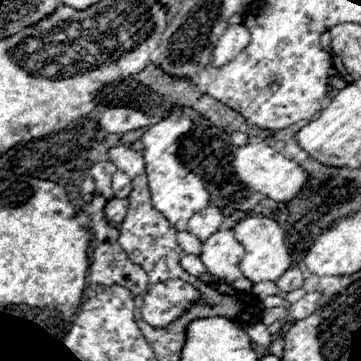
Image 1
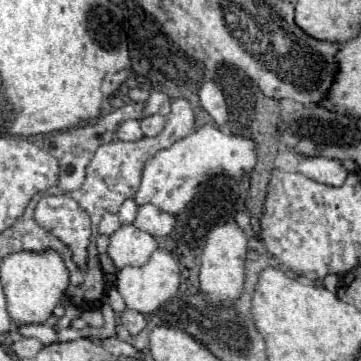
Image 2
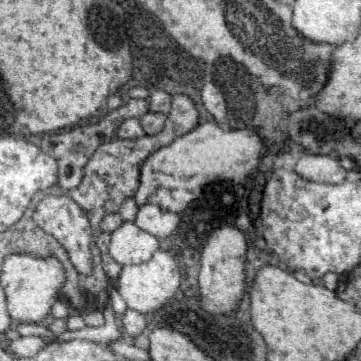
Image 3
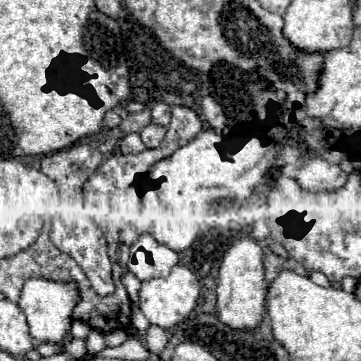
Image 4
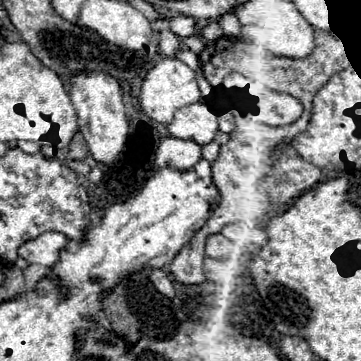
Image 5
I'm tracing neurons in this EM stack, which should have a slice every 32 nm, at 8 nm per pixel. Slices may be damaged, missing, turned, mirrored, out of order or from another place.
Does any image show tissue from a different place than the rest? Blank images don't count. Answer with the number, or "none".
none

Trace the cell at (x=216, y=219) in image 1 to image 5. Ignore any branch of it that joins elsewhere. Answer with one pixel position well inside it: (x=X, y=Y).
(x=181, y=154)

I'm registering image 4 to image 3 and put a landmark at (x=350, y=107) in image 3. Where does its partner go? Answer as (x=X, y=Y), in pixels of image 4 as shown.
(x=349, y=111)

